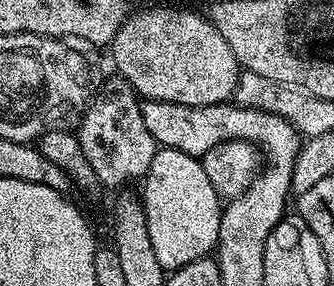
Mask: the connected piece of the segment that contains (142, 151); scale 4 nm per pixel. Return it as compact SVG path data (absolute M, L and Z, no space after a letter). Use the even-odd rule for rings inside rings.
M115 76L114 90L98 97L85 106L82 122L76 134L85 158L98 176L99 186L118 189L121 185L141 182L148 167L152 167L154 154L160 146L152 139L152 131L144 125L142 101L123 77ZM94 101L94 102L93 102ZM86 113L86 114L85 114Z

